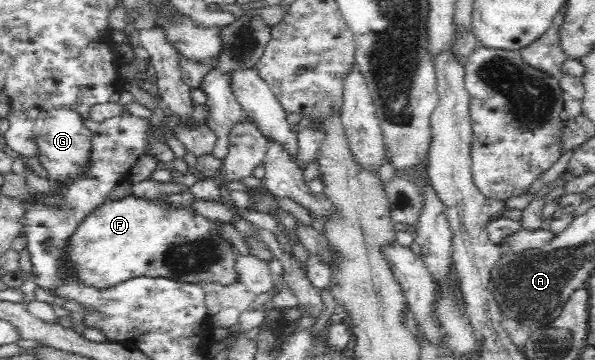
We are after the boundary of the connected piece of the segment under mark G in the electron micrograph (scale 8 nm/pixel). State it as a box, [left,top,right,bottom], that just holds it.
[32,104,91,185]

